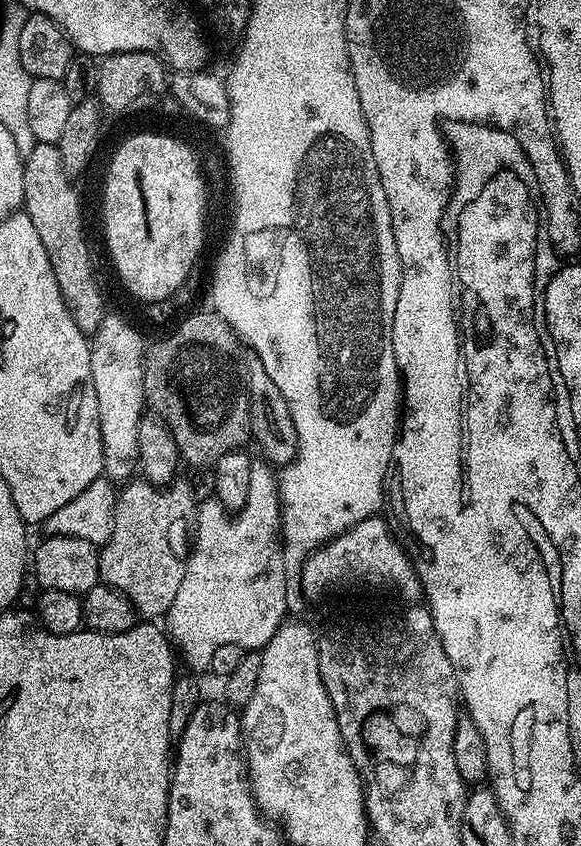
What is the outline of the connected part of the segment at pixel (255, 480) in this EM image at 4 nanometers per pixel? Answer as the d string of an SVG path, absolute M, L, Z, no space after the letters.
M262 460L253 461L250 474L249 493L246 496L246 502L243 503L239 511L229 512L221 506L219 500L213 498L205 500L197 505L196 522L194 525L194 543L191 545L188 553L188 565L186 566L186 574L182 577L182 587L178 590L178 595L174 598L174 602L170 606L166 617L167 635L170 637L171 643L174 645L175 651L189 664L191 671L200 674L200 671L211 669L212 659L214 658L214 650L218 650L218 646L238 646L245 650L263 650L270 642L270 638L274 638L274 634L280 625L285 623L288 607L286 606L286 586L290 579L289 573L284 571L284 553L282 551L282 537L280 535L280 495L279 485L275 471Z

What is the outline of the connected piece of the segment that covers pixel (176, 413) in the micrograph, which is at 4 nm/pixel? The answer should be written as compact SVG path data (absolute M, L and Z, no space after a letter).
M214 310L208 312L189 311L189 316L177 326L176 332L169 334L165 340L160 340L156 345L147 349L144 357L144 398L147 407L150 409L151 415L155 419L160 420L168 429L170 434L174 434L174 442L180 451L180 459L185 465L194 464L193 466L212 466L215 465L218 458L222 458L222 454L230 454L231 452L243 449L244 443L252 440L252 423L250 422L250 402L248 401L248 386L246 383L246 372L242 367L242 356L240 360L241 341L238 339L232 326L227 324L224 318Z

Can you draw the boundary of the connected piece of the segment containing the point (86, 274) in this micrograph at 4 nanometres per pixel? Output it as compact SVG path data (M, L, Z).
M36 143L34 150L24 156L24 207L54 270L58 290L66 302L70 318L86 334L95 334L106 315L104 296L92 269L92 252L84 237L84 212L80 209L80 196L76 193L73 177L68 175L62 162L59 147L54 144Z

